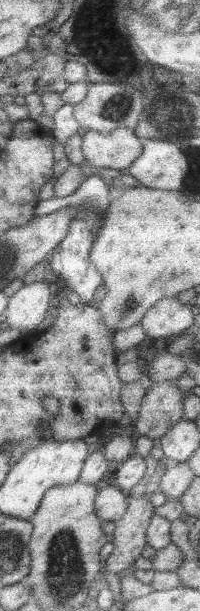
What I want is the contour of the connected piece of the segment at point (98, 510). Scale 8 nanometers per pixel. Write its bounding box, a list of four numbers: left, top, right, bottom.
[93,482,127,521]

